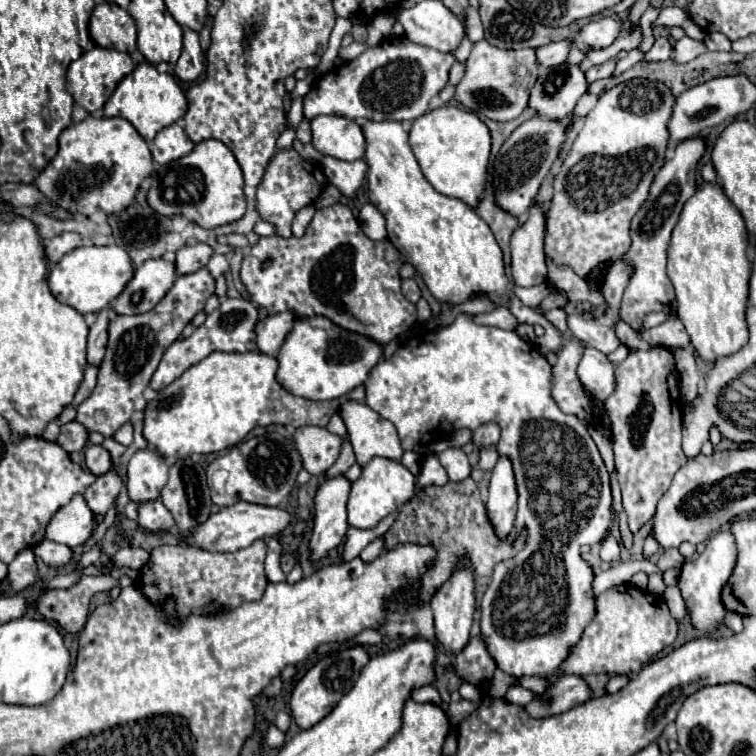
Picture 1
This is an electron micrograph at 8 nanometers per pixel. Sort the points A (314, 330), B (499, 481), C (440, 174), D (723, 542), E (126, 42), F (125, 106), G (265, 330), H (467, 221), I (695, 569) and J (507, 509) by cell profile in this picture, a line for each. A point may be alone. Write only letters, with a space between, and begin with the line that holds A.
A
B J
C
D I
E
F
G
H

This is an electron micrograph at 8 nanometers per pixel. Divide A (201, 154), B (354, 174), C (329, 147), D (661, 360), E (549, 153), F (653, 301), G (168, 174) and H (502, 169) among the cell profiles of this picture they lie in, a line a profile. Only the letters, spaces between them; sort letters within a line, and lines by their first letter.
A G
B
C
D
E H
F

